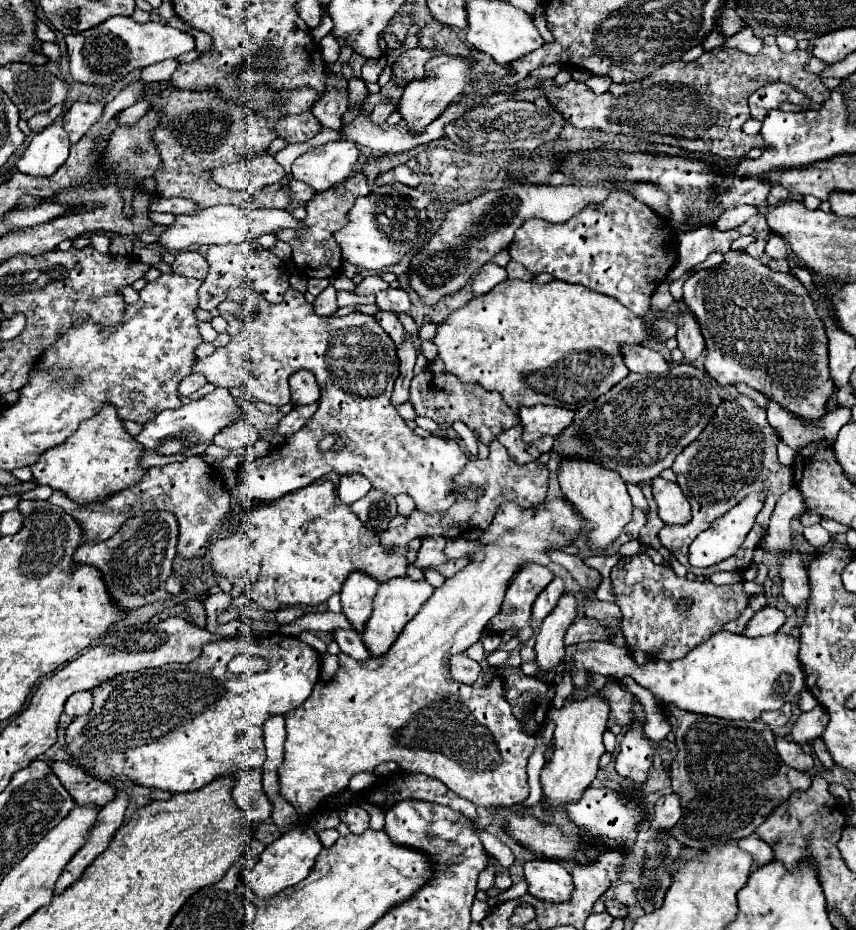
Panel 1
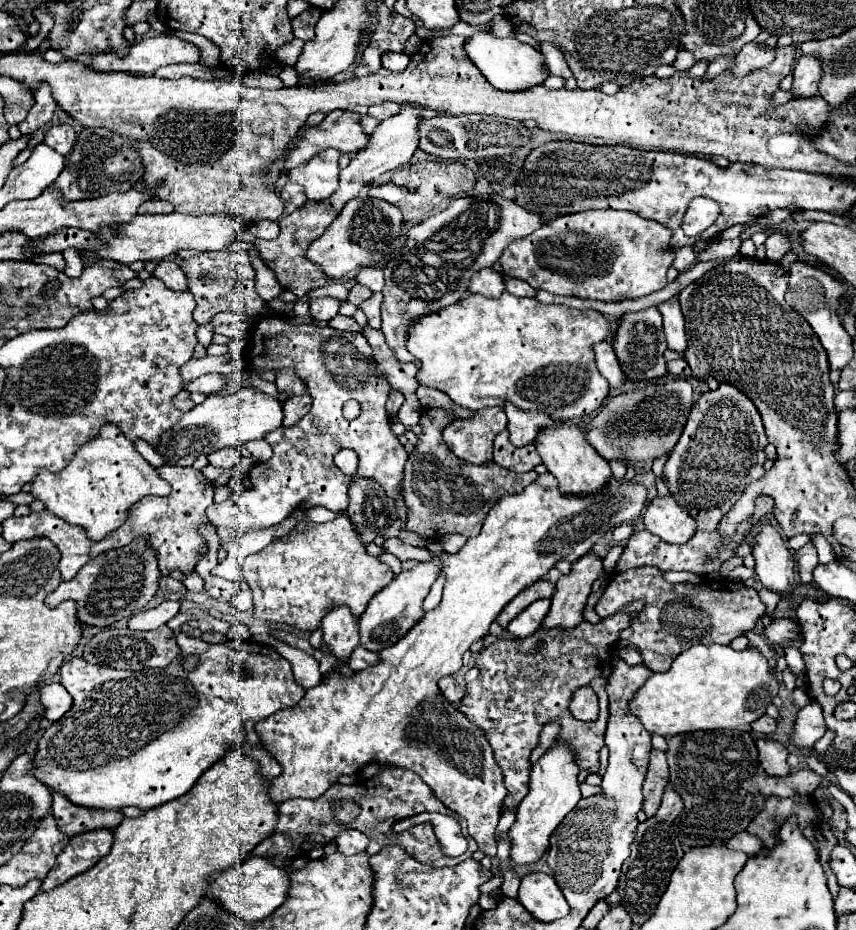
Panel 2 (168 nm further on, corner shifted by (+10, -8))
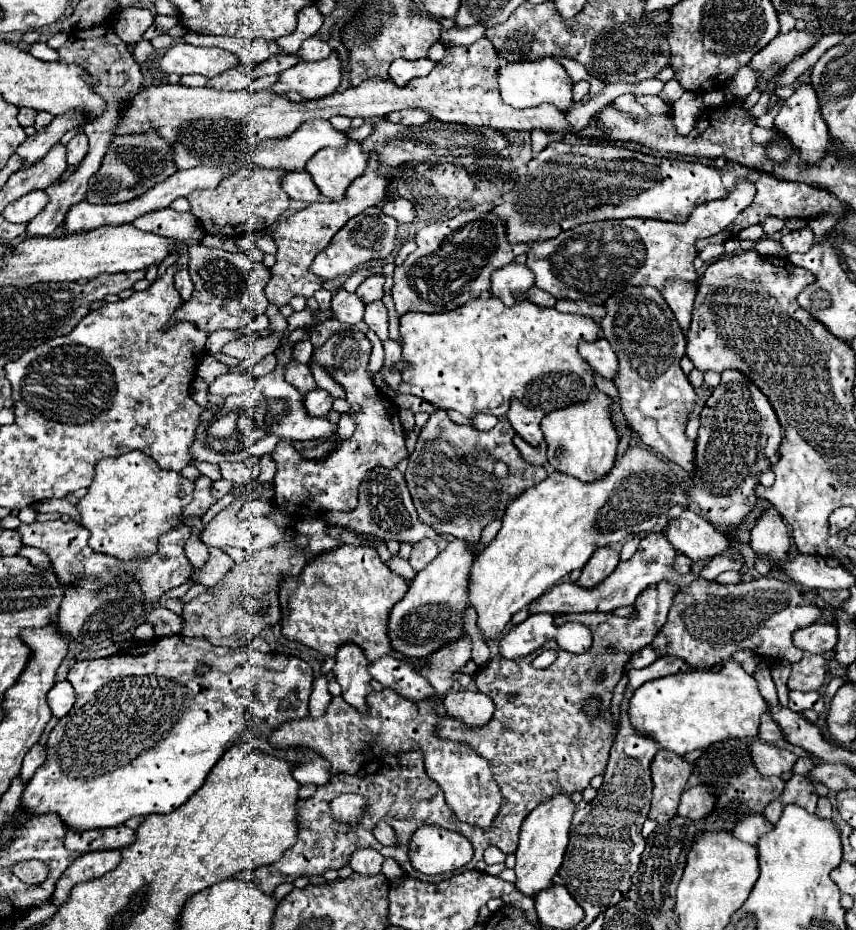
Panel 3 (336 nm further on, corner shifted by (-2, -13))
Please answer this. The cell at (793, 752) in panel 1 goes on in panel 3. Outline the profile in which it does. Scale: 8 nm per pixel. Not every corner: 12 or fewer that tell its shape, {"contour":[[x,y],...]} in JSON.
{"contour":[[761,741],[749,753],[763,775],[791,771],[797,755]]}

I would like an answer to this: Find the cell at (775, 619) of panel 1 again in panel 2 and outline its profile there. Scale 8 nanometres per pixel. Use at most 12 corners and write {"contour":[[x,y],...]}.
{"contour":[[777,618],[763,628],[771,644],[797,638],[797,624]]}

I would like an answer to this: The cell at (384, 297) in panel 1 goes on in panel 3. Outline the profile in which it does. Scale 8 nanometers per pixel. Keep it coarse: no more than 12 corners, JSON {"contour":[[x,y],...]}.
{"contour":[[383,301],[365,307],[365,325],[381,341],[389,339]]}

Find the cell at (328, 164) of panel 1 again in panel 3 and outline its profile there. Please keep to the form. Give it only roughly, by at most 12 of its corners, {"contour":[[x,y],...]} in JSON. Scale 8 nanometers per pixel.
{"contour":[[349,141],[307,163],[321,195],[339,201],[365,173],[369,153]]}

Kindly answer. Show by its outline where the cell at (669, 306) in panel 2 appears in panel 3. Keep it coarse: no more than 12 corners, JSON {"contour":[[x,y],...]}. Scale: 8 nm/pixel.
{"contour":[[669,281],[661,293],[681,329],[691,321],[697,281]]}

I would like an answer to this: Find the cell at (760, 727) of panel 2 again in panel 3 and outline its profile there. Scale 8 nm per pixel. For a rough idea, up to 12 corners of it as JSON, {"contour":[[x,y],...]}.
{"contour":[[763,713],[759,737],[765,743],[775,743],[783,737],[779,725],[769,713]]}

